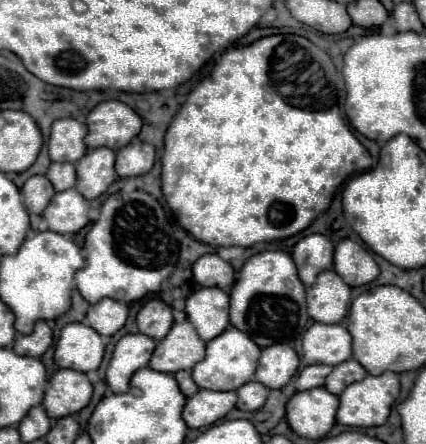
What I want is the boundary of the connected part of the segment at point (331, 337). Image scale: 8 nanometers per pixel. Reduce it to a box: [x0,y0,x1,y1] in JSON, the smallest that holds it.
[303,323,351,365]

